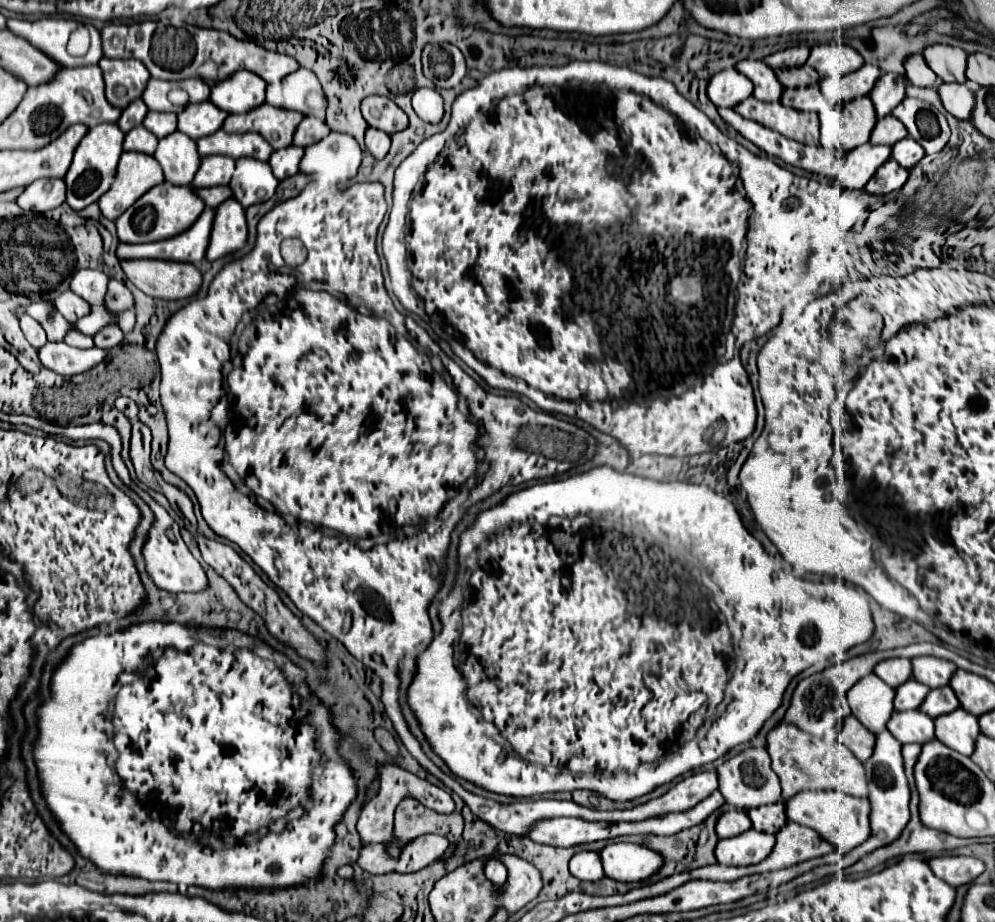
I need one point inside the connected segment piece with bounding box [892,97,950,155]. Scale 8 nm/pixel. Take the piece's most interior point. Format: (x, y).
(925, 125)

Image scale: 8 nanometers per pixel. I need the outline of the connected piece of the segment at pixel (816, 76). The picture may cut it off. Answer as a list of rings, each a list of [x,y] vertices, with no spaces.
[[[804,65],[802,69],[782,69],[776,73],[778,73],[778,77],[782,77],[782,85],[786,85],[788,89],[810,87],[810,85],[818,85],[818,81],[820,81],[820,73],[808,65]]]

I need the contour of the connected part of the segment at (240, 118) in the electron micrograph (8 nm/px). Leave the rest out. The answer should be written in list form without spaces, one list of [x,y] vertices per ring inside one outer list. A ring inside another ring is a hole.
[[[264,103],[250,113],[228,115],[222,129],[226,133],[256,131],[272,145],[272,149],[286,149],[292,145],[292,135],[300,121],[300,113],[290,113],[288,109],[274,109],[272,105]]]

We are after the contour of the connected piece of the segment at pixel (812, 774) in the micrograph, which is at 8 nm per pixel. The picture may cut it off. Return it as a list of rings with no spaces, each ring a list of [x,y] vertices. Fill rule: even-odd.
[[[780,723],[776,725],[770,733],[768,733],[768,755],[772,759],[772,769],[774,773],[780,777],[782,783],[782,799],[788,801],[790,797],[794,797],[800,791],[818,791],[818,789],[834,789],[852,797],[868,797],[868,785],[866,785],[866,773],[864,773],[864,765],[850,755],[850,751],[828,751],[828,743],[816,737],[810,737],[810,733],[802,733],[800,729]]]

